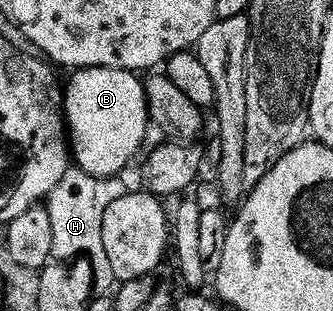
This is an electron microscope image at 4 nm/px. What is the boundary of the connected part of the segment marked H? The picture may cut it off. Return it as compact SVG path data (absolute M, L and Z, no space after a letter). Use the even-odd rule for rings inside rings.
M72 165L57 180L45 199L50 211L52 226L52 248L50 257L55 260L75 260L78 254L84 254L86 265L91 272L91 285L96 295L108 293L116 285L116 278L109 259L105 254L101 238L102 216L105 208L125 192L122 177L98 178L85 172L79 166Z

